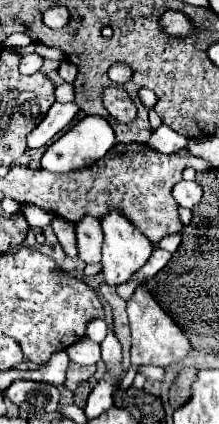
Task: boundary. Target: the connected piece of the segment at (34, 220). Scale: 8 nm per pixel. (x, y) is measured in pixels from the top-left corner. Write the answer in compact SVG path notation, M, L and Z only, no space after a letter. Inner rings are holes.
M32 204L22 206L22 212L26 214L26 220L28 220L28 224L30 224L32 228L44 228L44 226L48 226L50 220L54 218L54 214L46 212L46 210L38 208L38 206L32 206Z

